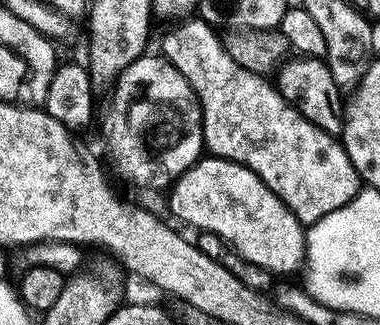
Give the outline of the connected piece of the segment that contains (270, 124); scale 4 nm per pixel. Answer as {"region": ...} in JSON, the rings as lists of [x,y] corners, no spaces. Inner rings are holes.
{"region":[[[193,18],[177,28],[172,28],[164,36],[159,51],[172,64],[192,88],[197,103],[200,104],[200,118],[204,121],[204,146],[211,155],[222,160],[233,160],[242,164],[266,185],[280,201],[286,205],[301,225],[317,224],[326,214],[338,210],[356,197],[361,191],[360,175],[354,170],[346,154],[343,143],[333,133],[314,126],[306,117],[290,104],[278,91],[271,79],[258,76],[238,66],[234,58],[224,49],[224,40],[217,29],[202,19]]]}

